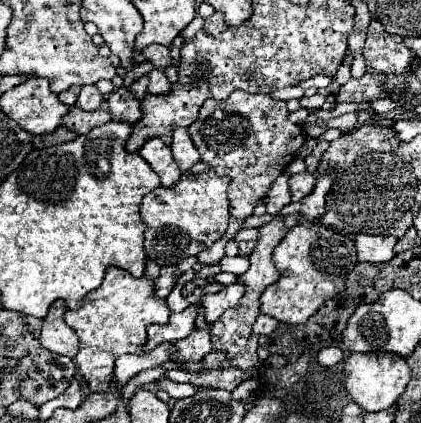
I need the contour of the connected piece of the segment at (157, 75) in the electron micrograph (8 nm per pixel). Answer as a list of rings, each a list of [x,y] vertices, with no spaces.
[[[151,70],[147,92],[151,92],[151,94],[165,94],[167,90],[171,90],[171,82],[167,80],[165,72],[163,70]]]

